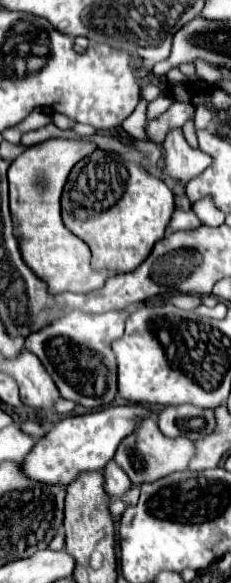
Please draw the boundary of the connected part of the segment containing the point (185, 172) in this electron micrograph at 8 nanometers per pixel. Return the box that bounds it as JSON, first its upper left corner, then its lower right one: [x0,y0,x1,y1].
[160,128,212,184]

